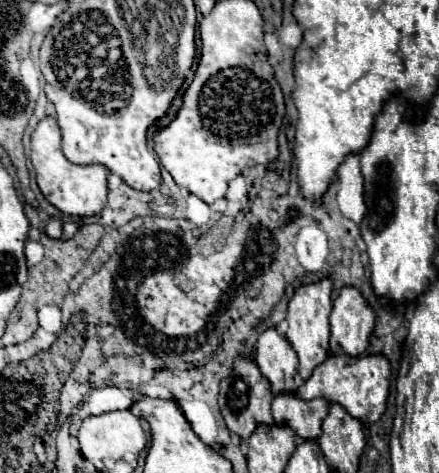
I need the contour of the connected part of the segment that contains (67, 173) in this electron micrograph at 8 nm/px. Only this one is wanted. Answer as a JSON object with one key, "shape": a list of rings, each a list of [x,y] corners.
{"shape":[[[51,117],[39,121],[37,129],[31,135],[31,163],[41,193],[61,213],[83,219],[99,215],[103,211],[107,203],[107,169],[103,165],[81,167],[67,161],[61,151],[61,131],[57,127],[57,121]]]}

